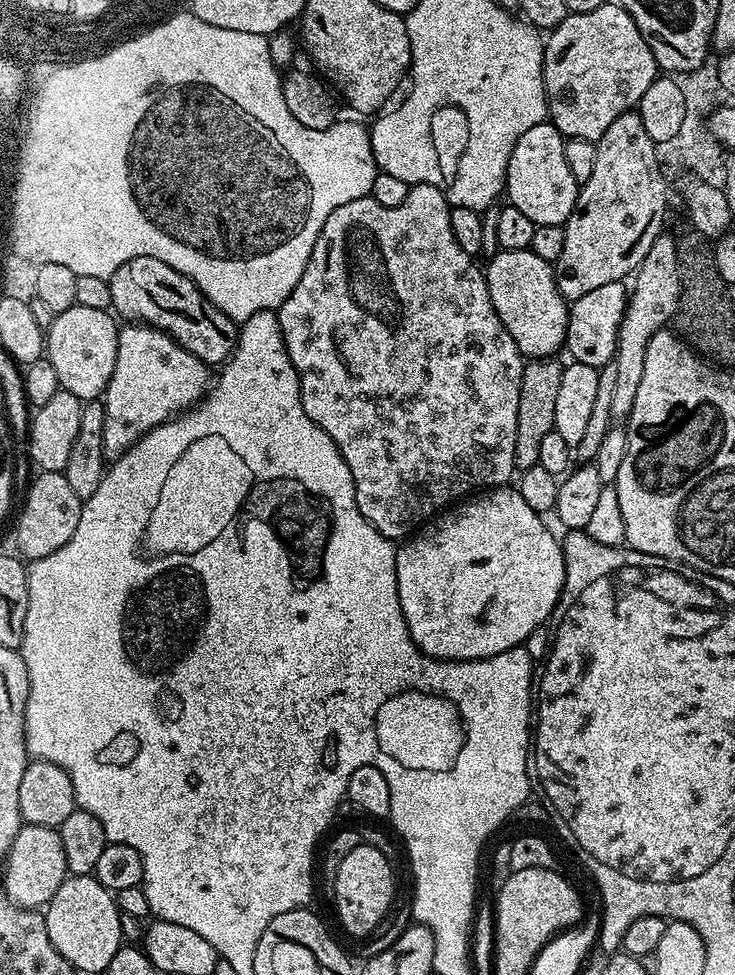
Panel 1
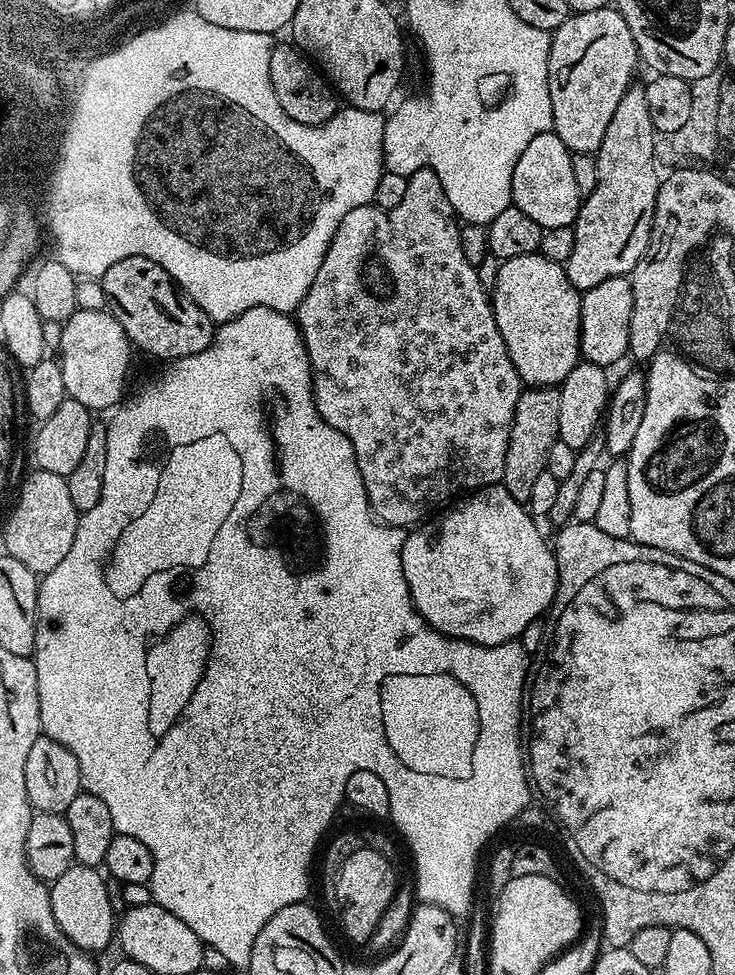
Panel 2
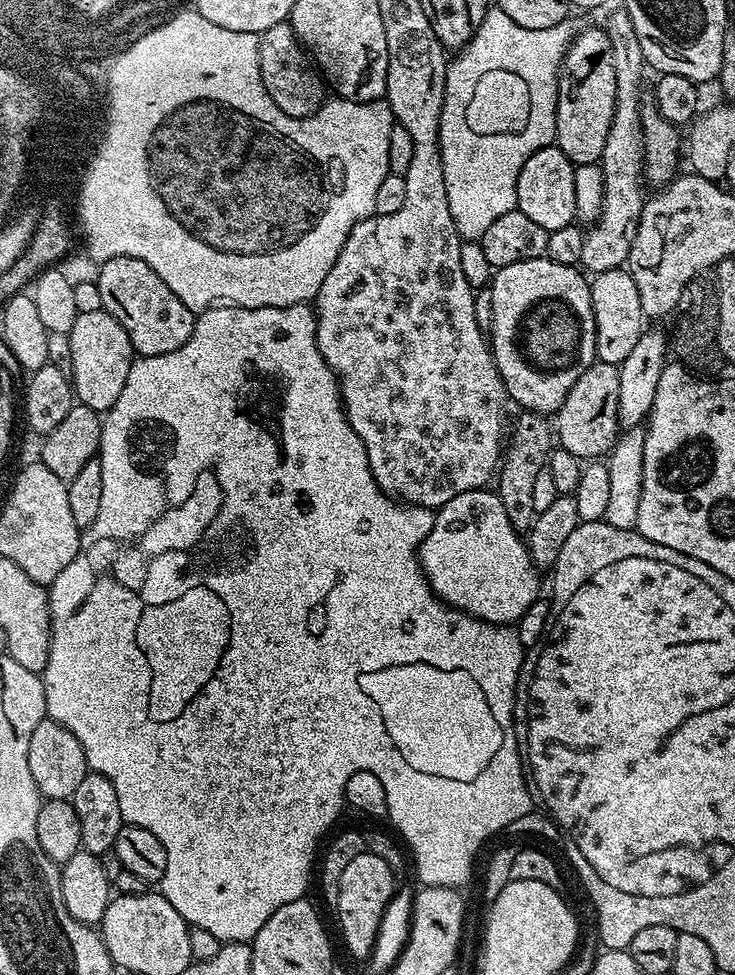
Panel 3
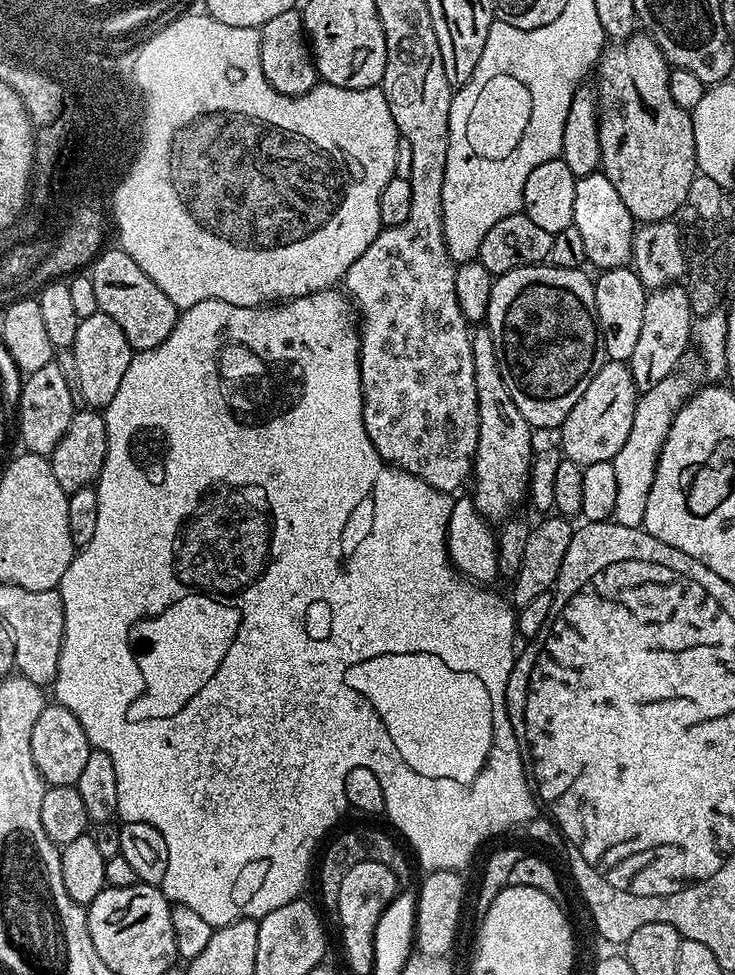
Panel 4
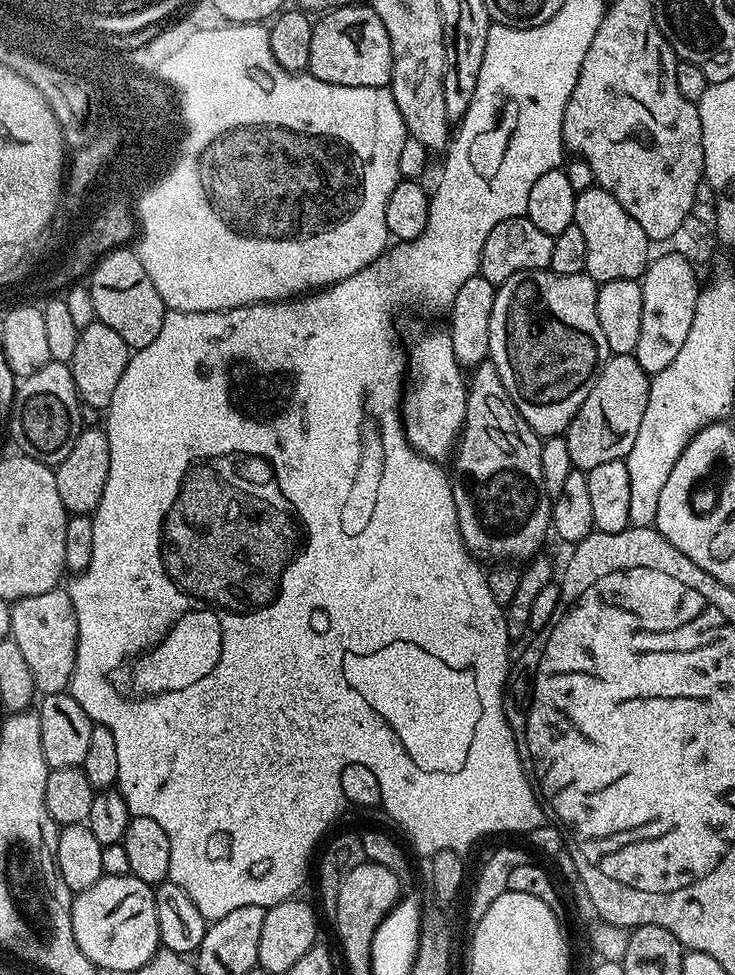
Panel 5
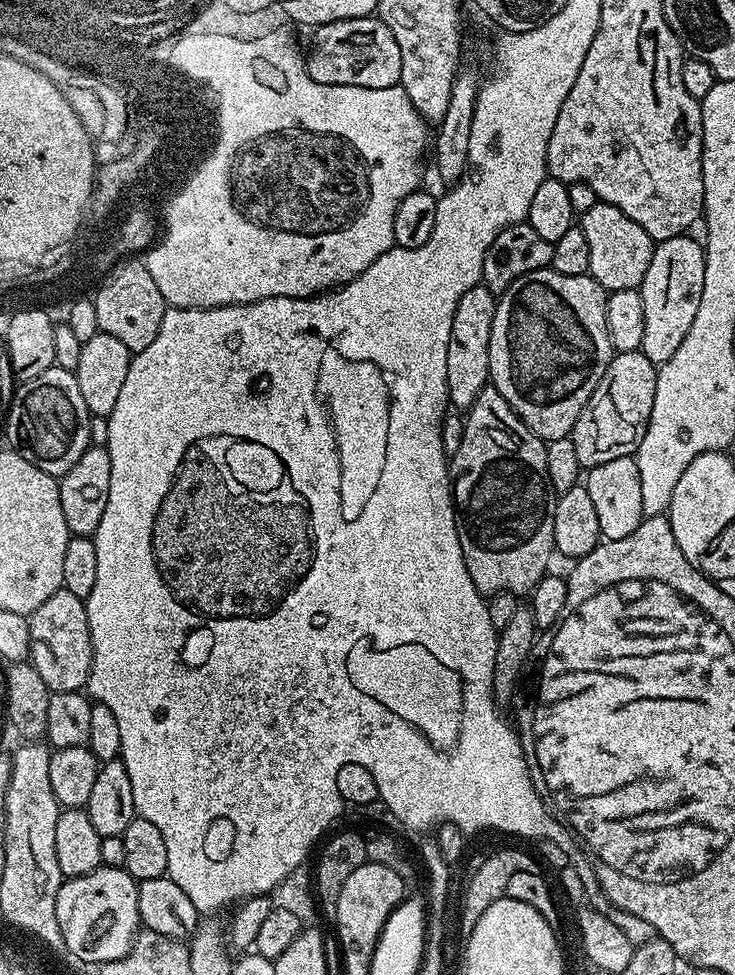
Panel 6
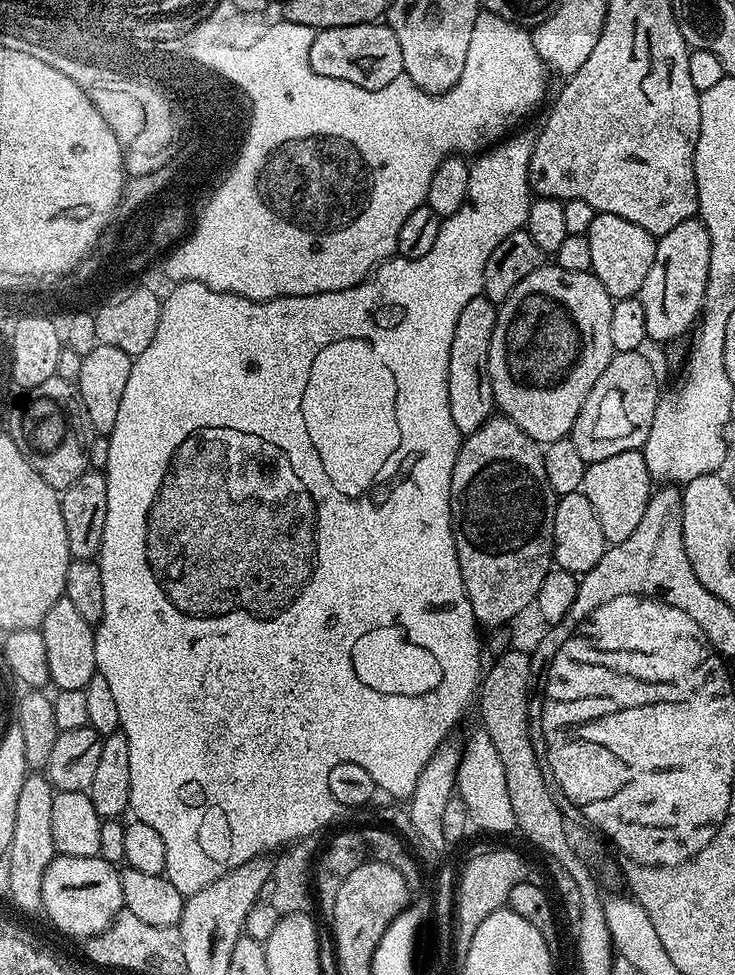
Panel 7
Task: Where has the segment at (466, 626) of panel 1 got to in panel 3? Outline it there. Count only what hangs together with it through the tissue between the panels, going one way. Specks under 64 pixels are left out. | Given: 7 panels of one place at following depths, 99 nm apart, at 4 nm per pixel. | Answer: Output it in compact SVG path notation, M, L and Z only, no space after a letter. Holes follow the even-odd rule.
M487 487L475 488L450 498L450 502L441 506L435 513L436 521L430 534L426 534L420 544L420 568L436 597L444 603L474 618L485 620L488 624L512 626L541 595L541 573L532 562L525 537L510 524L497 493L488 491Z

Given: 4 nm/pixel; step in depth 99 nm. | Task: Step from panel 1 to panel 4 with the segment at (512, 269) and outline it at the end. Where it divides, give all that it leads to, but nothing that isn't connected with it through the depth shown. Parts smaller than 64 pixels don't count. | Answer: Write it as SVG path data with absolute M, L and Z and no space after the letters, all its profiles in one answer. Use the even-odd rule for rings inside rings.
M545 262L519 268L518 270L510 270L506 274L493 279L486 325L490 334L493 335L506 390L509 391L510 398L513 399L515 406L521 412L522 418L526 418L526 422L533 430L540 430L540 428L559 429L560 425L564 423L566 414L570 414L570 410L574 410L574 402L578 402L578 398L582 398L582 394L586 394L586 386L590 386L594 374L598 374L598 370L602 370L602 366L606 363L604 346L600 343L600 326L596 323L594 280L591 275L588 277L586 273L587 271L584 268L555 268L550 262Z

